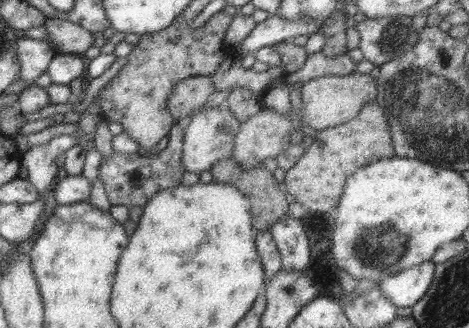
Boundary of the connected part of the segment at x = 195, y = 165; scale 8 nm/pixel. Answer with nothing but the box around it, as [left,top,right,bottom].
[182,104,240,173]

